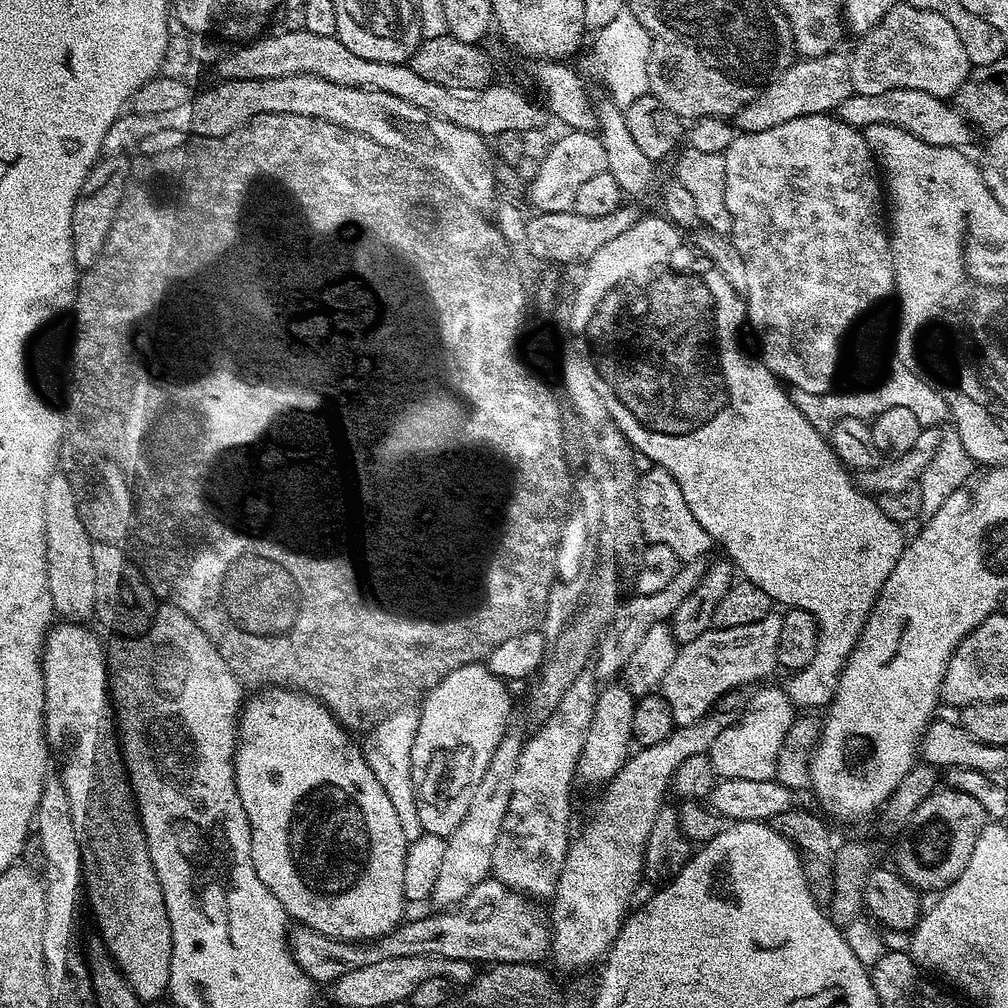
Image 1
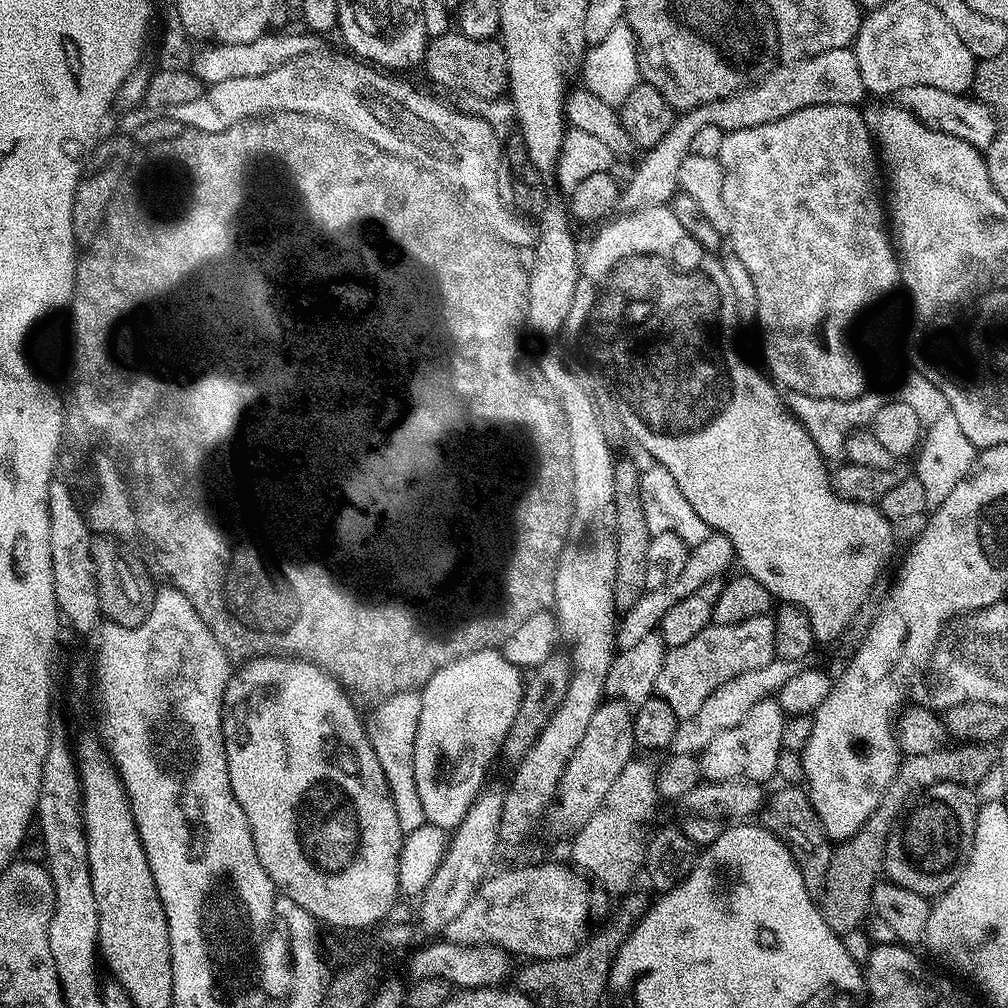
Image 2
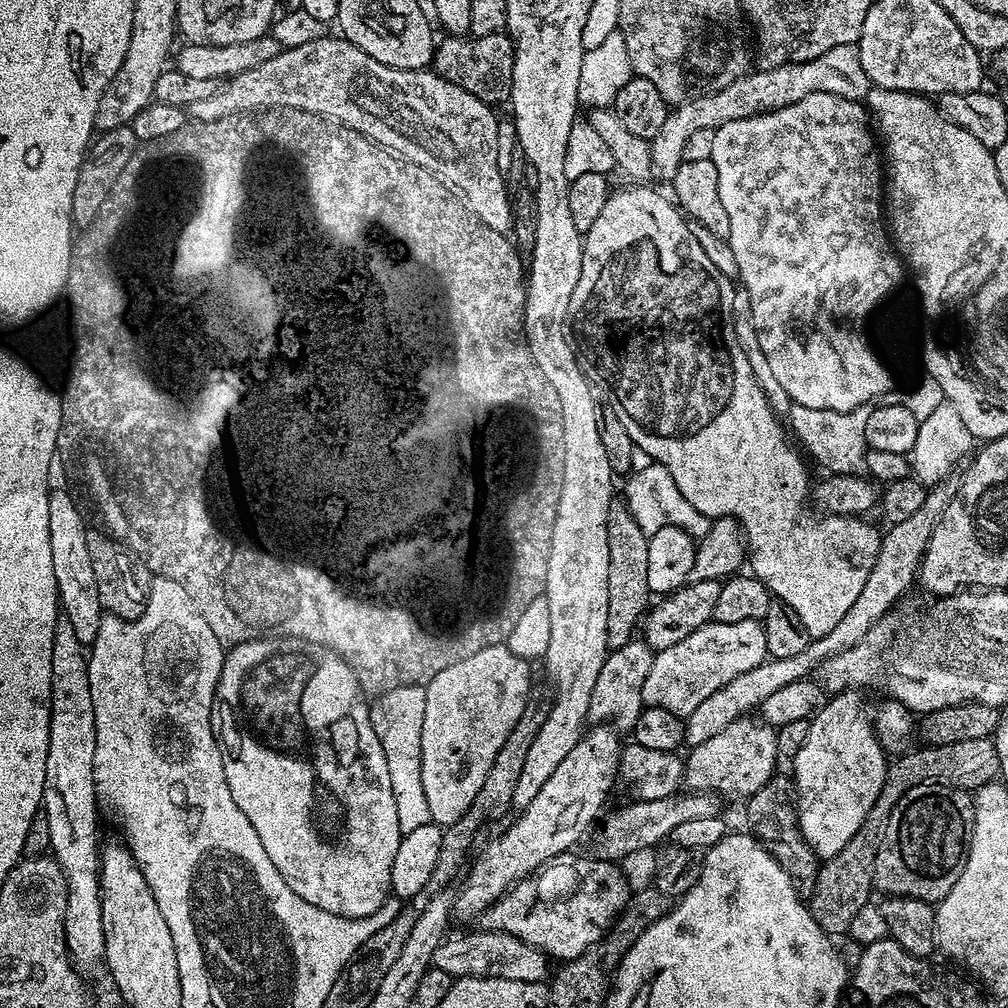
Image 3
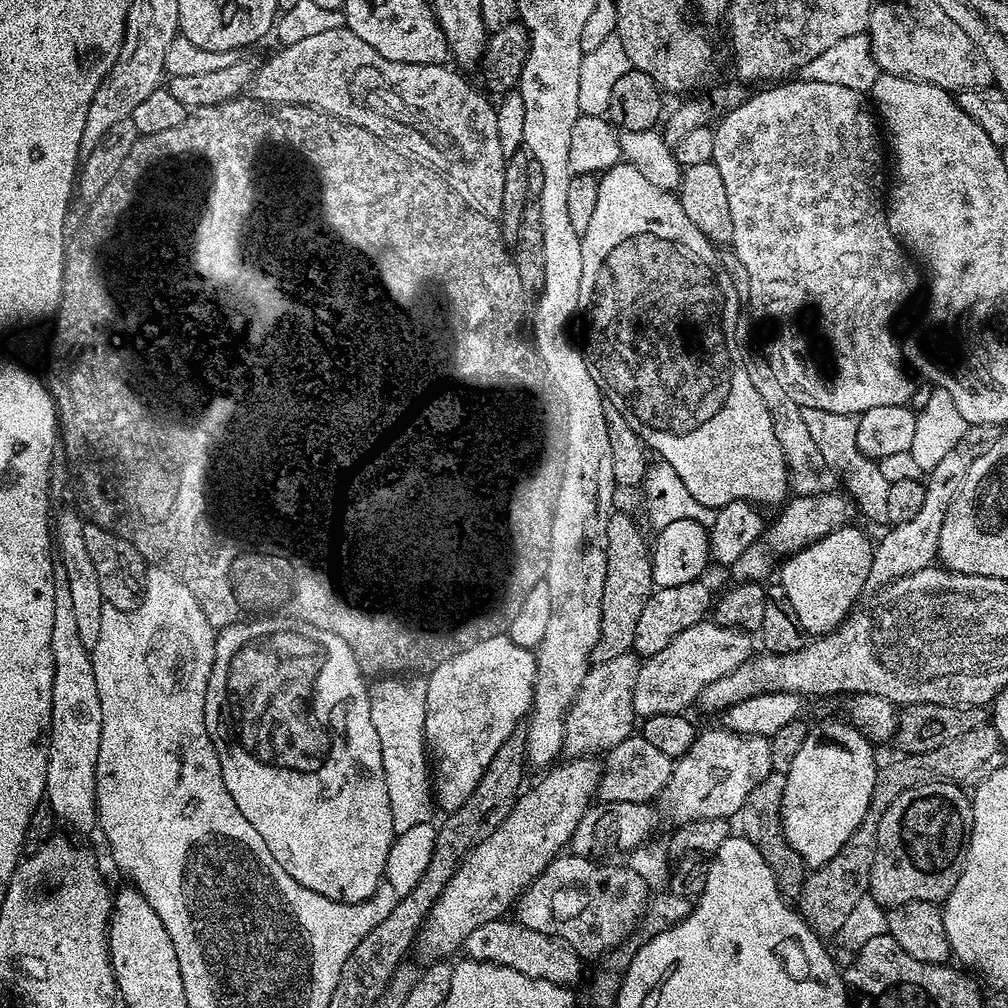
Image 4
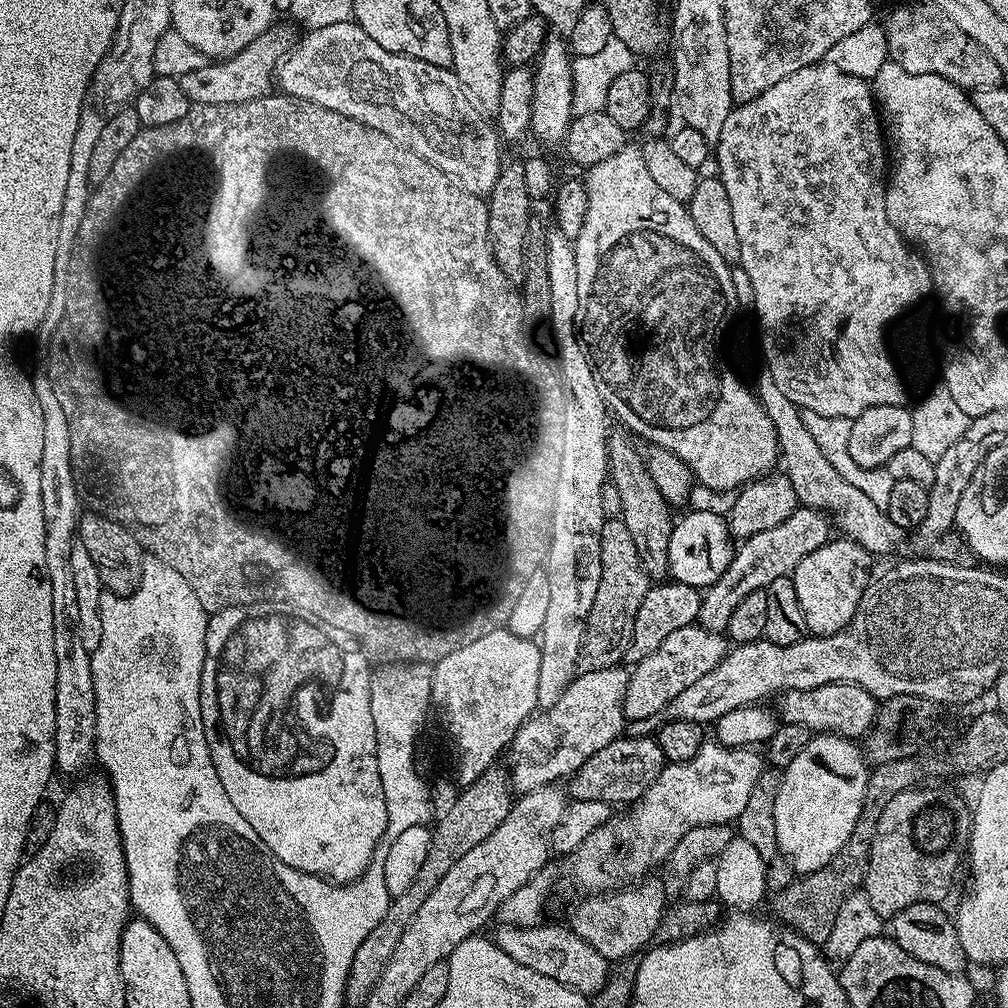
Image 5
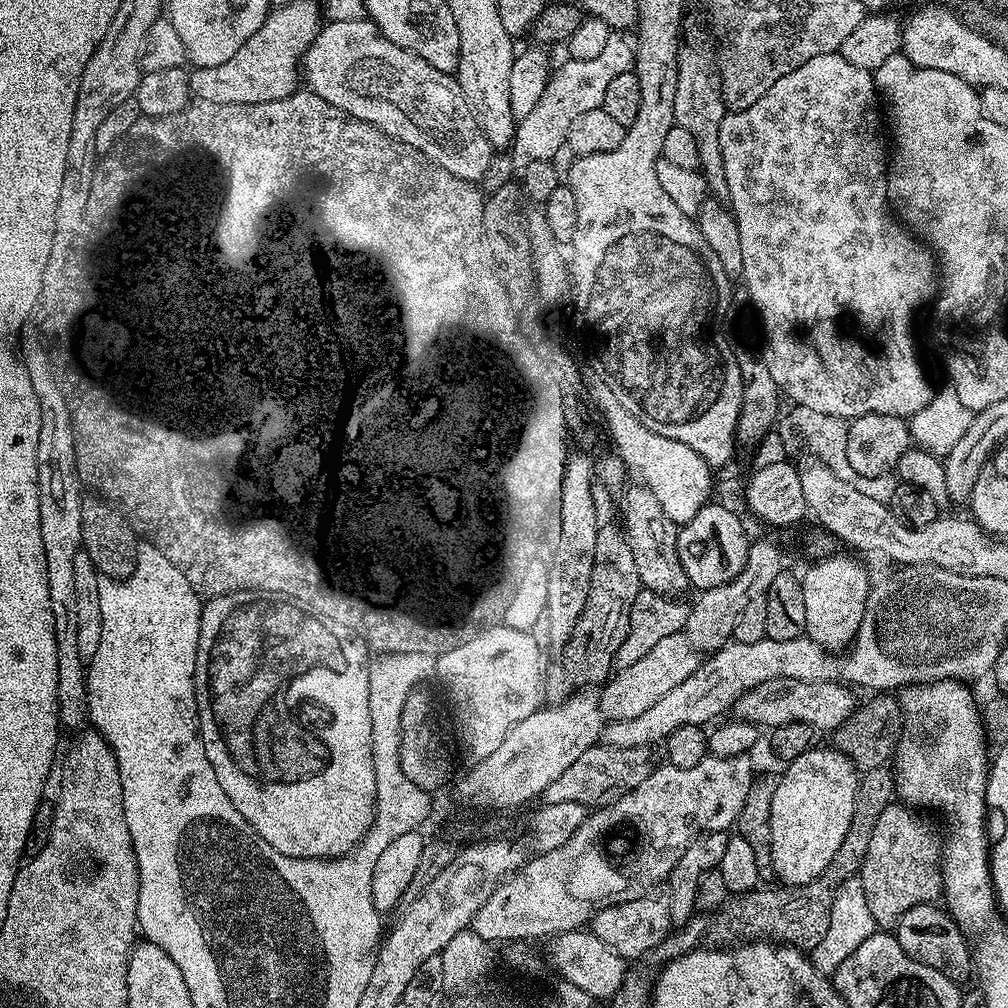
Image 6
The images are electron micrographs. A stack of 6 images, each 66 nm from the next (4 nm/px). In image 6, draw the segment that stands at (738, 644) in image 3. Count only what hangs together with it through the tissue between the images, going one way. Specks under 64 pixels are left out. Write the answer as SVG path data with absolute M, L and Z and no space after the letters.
M683 632L670 634L670 638L662 638L658 646L653 646L643 658L638 658L634 666L619 669L599 689L600 708L609 721L638 718L638 714L650 710L654 702L658 702L665 694L670 694L674 686L686 682L686 678L690 678L690 674L694 674L694 670L698 670L701 663L701 653L696 651L696 647Z

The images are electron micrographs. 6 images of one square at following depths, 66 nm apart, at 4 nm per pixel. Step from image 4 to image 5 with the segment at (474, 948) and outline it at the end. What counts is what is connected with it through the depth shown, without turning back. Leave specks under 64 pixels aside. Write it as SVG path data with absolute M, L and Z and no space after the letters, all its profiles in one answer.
M541 922L532 927L501 923L498 928L494 941L505 954L510 954L514 962L522 962L522 966L530 966L530 970L538 970L538 974L546 978L554 978L554 982L562 982L585 994L594 994L608 981L610 961L563 923Z

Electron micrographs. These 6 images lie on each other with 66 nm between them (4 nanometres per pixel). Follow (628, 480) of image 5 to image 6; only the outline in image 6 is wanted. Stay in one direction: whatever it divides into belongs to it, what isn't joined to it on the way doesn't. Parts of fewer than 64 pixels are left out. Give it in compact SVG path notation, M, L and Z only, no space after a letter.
M632 486L623 493L624 520L622 527L628 537L628 545L634 553L634 563L638 566L641 585L663 596L679 597L679 592L689 591L690 585L682 563L678 558L678 525L666 518L666 510L658 503L658 498L649 488Z

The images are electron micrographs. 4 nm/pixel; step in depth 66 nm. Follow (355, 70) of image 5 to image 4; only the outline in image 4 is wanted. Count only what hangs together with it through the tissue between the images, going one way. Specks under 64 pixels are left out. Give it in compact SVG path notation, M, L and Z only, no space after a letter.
M347 26L323 31L322 34L311 35L302 42L296 42L294 45L286 45L279 49L261 68L257 67L252 74L252 83L250 85L251 99L260 100L264 104L306 104L313 108L319 108L321 112L328 112L332 116L337 116L340 120L347 120L354 126L362 126L370 130L370 134L379 136L381 140L395 146L401 153L431 166L439 175L448 181L454 189L457 196L468 205L469 208L480 212L483 216L493 218L499 217L502 210L502 190L503 190L503 172L505 158L502 154L501 139L498 138L496 109L493 101L490 102L484 96L479 96L458 73L455 67L448 68L444 64L407 64L406 62L390 62L390 58L382 58L374 46L366 46L358 34L354 34Z

